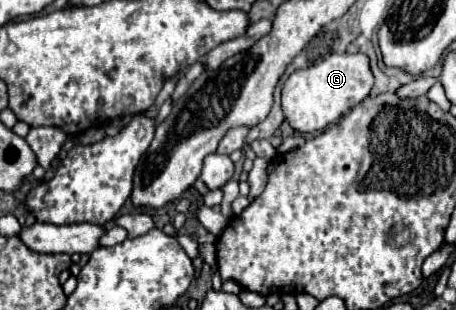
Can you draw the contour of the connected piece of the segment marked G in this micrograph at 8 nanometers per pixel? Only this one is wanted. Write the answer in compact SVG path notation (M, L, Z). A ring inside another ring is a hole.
M331 54L325 60L293 72L281 90L281 106L287 122L301 134L317 132L339 120L365 100L373 88L373 72L367 54Z

